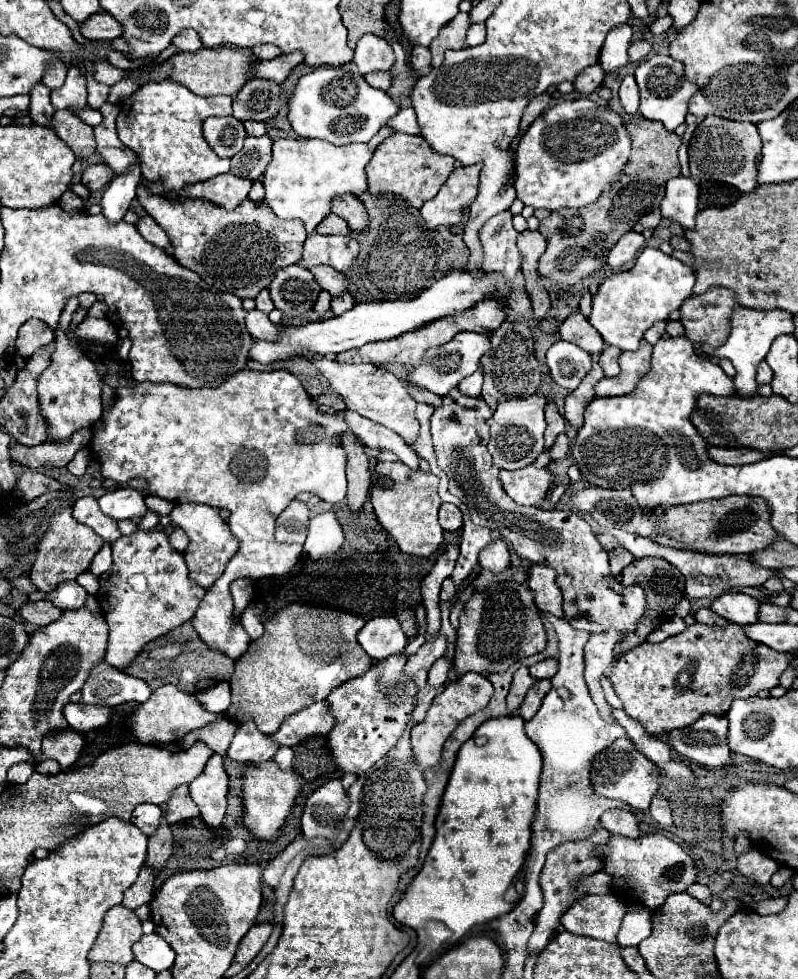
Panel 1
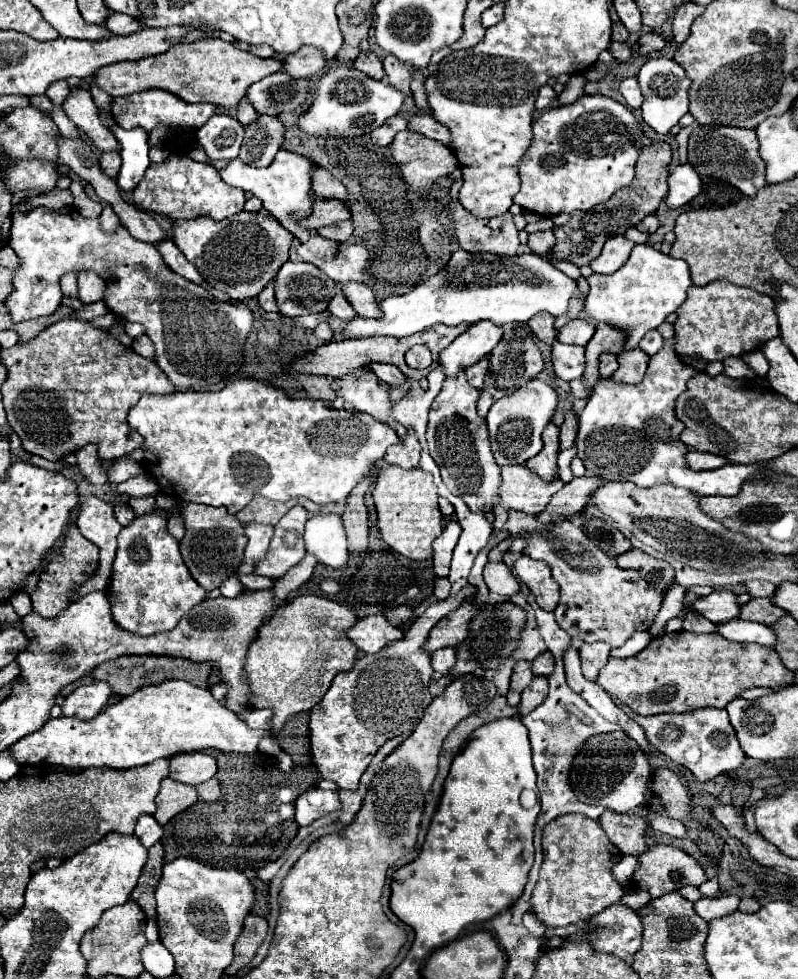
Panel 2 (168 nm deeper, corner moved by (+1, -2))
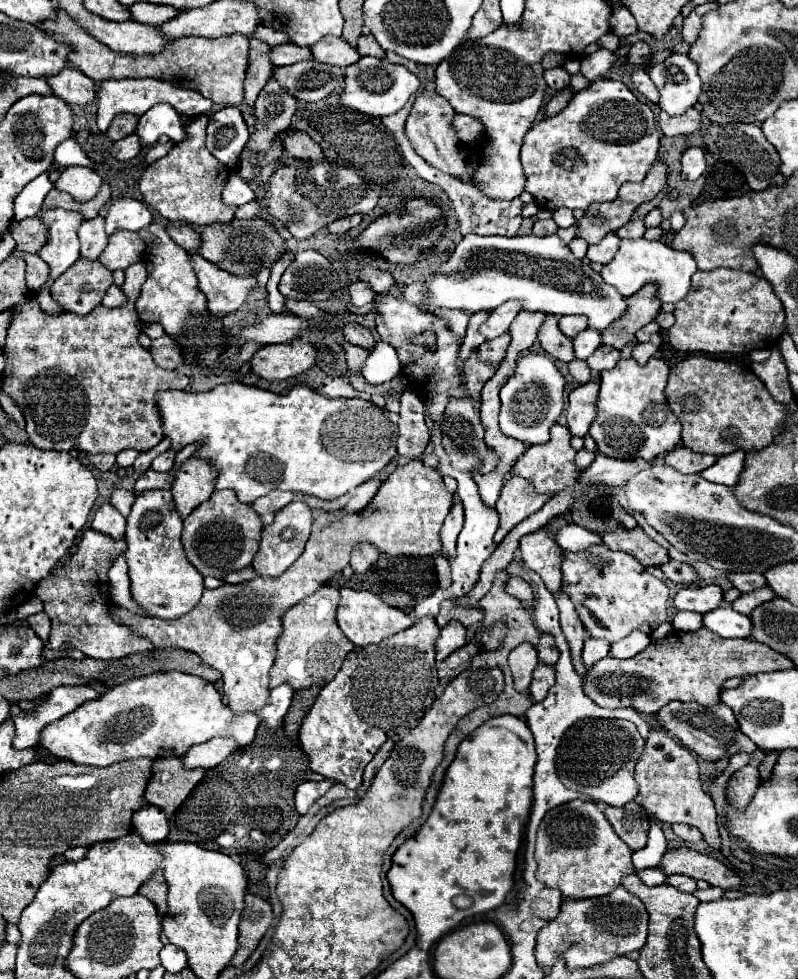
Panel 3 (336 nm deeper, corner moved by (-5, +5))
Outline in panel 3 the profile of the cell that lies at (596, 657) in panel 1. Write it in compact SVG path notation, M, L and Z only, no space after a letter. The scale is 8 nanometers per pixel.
M585 639L585 647L583 647L583 663L587 669L591 669L597 661L601 661L603 657L609 655L609 641L605 639Z

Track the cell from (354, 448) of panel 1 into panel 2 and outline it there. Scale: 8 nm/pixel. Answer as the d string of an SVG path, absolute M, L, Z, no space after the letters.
M371 476L363 478L349 494L347 498L347 508L343 512L343 524L347 532L347 542L349 542L349 554L361 554L367 550L367 536L369 536L369 526L367 526L367 508L363 504L363 496L367 488L371 486Z

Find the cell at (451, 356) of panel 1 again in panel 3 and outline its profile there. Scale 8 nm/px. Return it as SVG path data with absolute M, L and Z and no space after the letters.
M503 303L501 307L493 309L493 311L489 313L487 321L479 327L481 335L485 337L485 341L491 341L491 339L495 339L495 337L507 333L509 325L513 323L513 319L515 319L515 315L517 315L519 311L521 311L521 309L517 307L517 303Z

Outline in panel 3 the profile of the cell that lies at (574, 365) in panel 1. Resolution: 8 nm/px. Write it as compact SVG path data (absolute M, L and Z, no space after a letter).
M585 329L581 331L575 339L573 339L573 351L577 359L587 359L589 355L595 353L595 349L601 345L599 333L593 329Z

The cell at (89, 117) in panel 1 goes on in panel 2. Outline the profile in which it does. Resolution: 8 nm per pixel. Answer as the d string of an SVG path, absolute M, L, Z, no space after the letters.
M119 126L113 128L115 138L121 144L121 158L123 158L123 166L121 172L117 176L117 184L121 190L133 190L145 170L147 170L147 132L143 128L133 128L133 130L123 130Z

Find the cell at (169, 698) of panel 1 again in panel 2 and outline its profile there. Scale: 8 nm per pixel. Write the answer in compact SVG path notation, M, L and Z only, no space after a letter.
M167 680L141 690L107 706L91 720L51 718L35 734L11 746L21 766L63 766L63 768L115 768L127 770L159 758L173 758L181 752L215 748L221 752L255 752L263 730L249 728L237 714L217 702L207 688L183 680Z

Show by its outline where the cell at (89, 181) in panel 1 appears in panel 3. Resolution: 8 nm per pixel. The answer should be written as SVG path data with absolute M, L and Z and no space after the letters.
M129 135L129 137L121 139L121 141L115 141L109 153L111 153L117 161L129 161L129 159L133 159L139 151L141 151L141 143L137 141L137 135Z

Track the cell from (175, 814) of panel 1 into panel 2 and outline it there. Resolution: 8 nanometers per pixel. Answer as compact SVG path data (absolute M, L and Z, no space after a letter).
M165 778L161 782L159 794L155 796L155 802L157 802L155 818L161 824L167 824L173 816L177 816L179 812L187 810L191 804L197 802L197 790L193 786Z

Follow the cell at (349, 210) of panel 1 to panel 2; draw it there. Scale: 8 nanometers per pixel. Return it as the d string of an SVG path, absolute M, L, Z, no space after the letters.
M317 166L313 170L313 174L311 174L311 184L313 184L315 196L319 196L319 198L339 198L345 204L349 204L347 202L347 190L345 190L345 186L329 170Z

